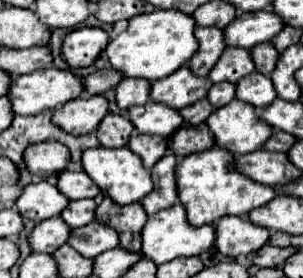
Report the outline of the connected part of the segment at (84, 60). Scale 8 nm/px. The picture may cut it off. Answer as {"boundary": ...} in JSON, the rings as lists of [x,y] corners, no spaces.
{"boundary":[[[80,27],[64,37],[62,57],[74,69],[90,67],[108,45],[108,35],[100,27]]]}

